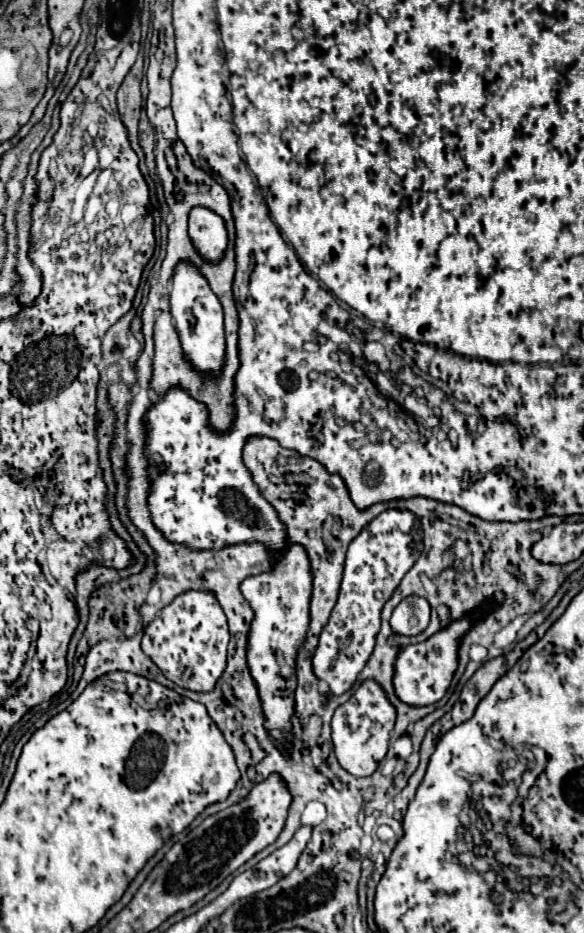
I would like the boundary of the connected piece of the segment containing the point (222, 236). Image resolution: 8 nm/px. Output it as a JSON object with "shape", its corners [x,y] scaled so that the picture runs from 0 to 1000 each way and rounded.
{"shape":[[[334,222],[322,235],[322,251],[332,268],[363,283],[384,277],[390,266],[390,247],[384,236],[360,223]]]}

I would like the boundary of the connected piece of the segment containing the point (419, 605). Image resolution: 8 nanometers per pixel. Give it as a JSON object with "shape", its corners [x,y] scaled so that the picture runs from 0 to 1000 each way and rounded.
{"shape":[[[707,638],[707,642],[705,639],[690,642],[668,662],[673,678],[692,682],[711,682],[726,677],[733,669],[736,669],[736,647],[728,641],[712,638]]]}

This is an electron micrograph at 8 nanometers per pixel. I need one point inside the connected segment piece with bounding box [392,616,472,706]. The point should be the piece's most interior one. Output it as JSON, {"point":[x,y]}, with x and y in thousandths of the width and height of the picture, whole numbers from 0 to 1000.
{"point":[723,720]}

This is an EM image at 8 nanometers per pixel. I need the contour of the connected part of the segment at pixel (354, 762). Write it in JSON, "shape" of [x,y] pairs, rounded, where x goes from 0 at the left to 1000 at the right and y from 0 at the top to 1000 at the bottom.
{"shape":[[[640,729],[620,731],[599,750],[575,759],[568,770],[568,795],[582,821],[606,832],[634,832],[664,806],[675,772],[675,757],[664,752],[658,742],[651,742],[651,735]]]}

